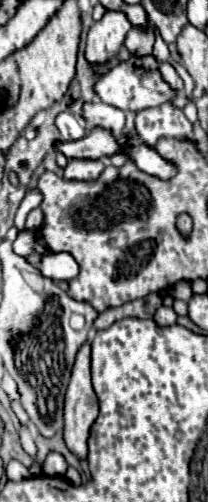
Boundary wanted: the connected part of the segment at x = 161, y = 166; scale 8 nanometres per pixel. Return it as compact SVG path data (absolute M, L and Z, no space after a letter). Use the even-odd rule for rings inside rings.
M130 146L128 148L130 152L130 158L136 162L136 166L156 178L162 178L162 180L168 180L176 174L176 168L170 164L170 162L164 162L164 158L160 158L156 154L156 150L152 150L150 146Z

